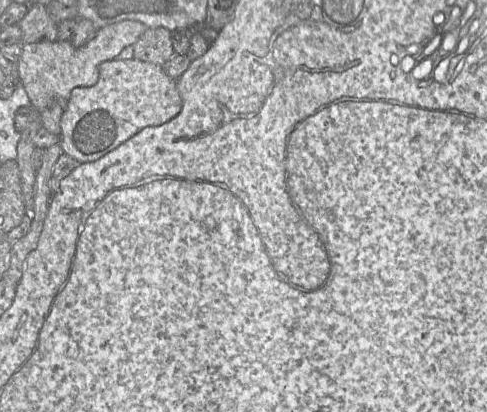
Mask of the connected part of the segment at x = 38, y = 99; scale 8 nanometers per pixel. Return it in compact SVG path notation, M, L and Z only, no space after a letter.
M125 20L98 29L87 44L78 48L68 40L22 44L17 70L19 81L25 88L31 105L39 113L54 101L62 103L65 107L74 88L96 84L100 64L115 59L125 47L133 46L147 29L147 25L139 21Z

